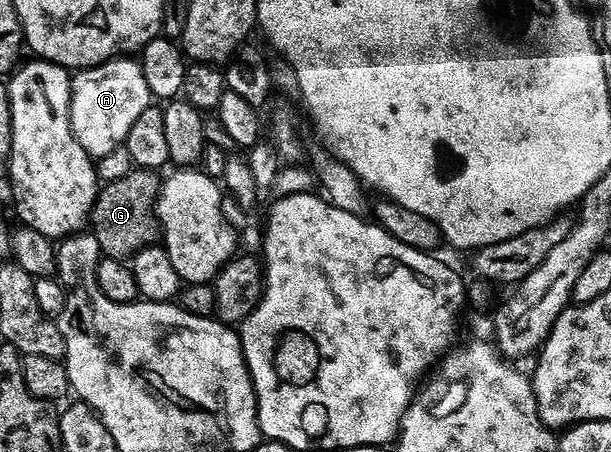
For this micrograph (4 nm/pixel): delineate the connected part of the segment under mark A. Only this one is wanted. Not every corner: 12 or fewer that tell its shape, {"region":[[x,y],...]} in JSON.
{"region":[[132,56],[71,75],[70,124],[93,159],[153,105]]}

